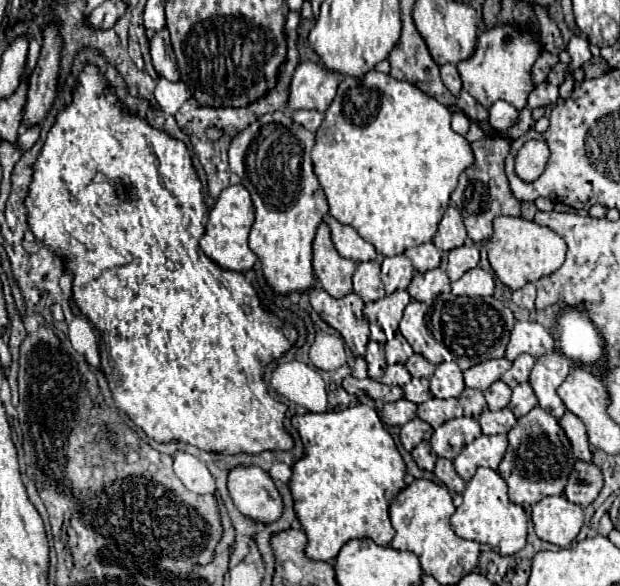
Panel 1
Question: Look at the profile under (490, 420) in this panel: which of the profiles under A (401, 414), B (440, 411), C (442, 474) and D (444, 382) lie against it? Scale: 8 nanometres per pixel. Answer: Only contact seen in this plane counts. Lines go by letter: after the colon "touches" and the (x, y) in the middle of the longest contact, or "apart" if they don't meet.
A: apart
B: apart
C: apart
D: apart

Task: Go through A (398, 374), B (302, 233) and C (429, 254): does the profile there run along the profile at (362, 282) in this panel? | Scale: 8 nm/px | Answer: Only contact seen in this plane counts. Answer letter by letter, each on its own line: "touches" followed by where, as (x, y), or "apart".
A: apart
B: apart
C: apart

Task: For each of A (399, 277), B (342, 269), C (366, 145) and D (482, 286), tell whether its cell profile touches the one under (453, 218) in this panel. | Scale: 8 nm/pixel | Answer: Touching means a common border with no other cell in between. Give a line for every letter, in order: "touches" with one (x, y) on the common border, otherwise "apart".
A: apart
B: apart
C: touches (438, 223)
D: apart

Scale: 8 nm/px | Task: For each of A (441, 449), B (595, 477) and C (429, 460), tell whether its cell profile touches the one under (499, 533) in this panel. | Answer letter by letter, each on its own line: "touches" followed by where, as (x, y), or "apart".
A: apart
B: apart
C: apart

